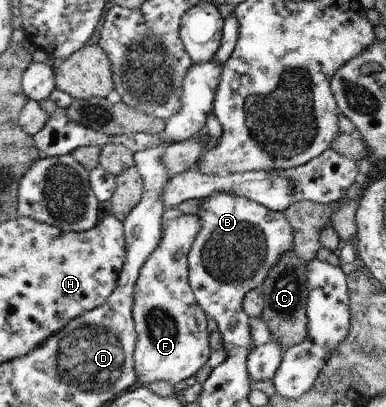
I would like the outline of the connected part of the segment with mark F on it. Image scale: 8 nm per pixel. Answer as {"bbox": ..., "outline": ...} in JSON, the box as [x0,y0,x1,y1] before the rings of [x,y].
{"bbox":[132,207,212,386],"outline":[[[178,207],[166,209],[162,216],[162,240],[146,260],[138,276],[132,306],[135,330],[138,334],[134,350],[134,369],[139,376],[139,382],[143,385],[147,386],[155,381],[167,381],[177,386],[178,383],[183,383],[185,378],[193,376],[199,368],[205,366],[207,360],[210,360],[209,354],[212,352],[209,350],[206,312],[194,296],[189,279],[189,254],[199,232],[201,232],[201,218],[197,214],[181,212]]]}

